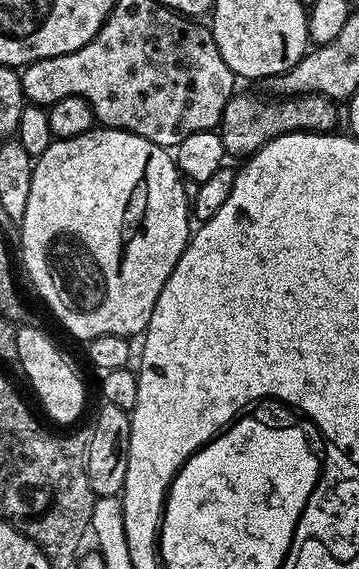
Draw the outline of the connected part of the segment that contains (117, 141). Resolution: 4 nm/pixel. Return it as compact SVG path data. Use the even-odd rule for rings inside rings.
M98 126L76 138L55 140L48 146L46 155L37 157L30 183L28 206L24 210L24 218L20 221L22 264L26 267L26 276L30 279L31 286L38 291L39 298L50 307L51 314L79 342L85 342L104 334L134 338L134 335L137 337L145 333L148 322L152 318L152 310L156 306L156 298L160 298L160 290L164 290L164 282L168 282L176 262L180 262L184 254L186 243L190 241L192 235L190 224L192 225L192 212L188 207L186 184L175 164L175 157L160 145L148 142L148 138L140 138L136 134L124 131L123 128Z

